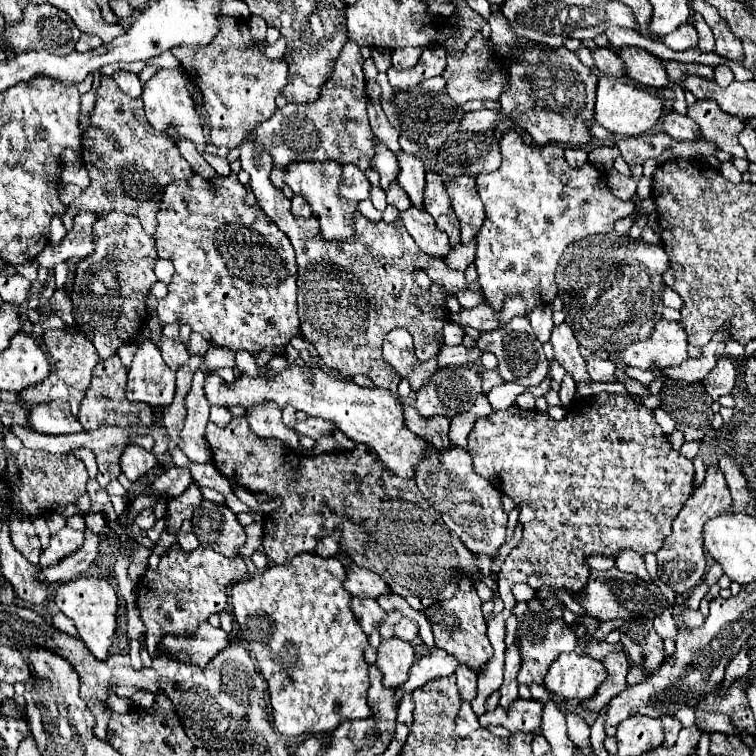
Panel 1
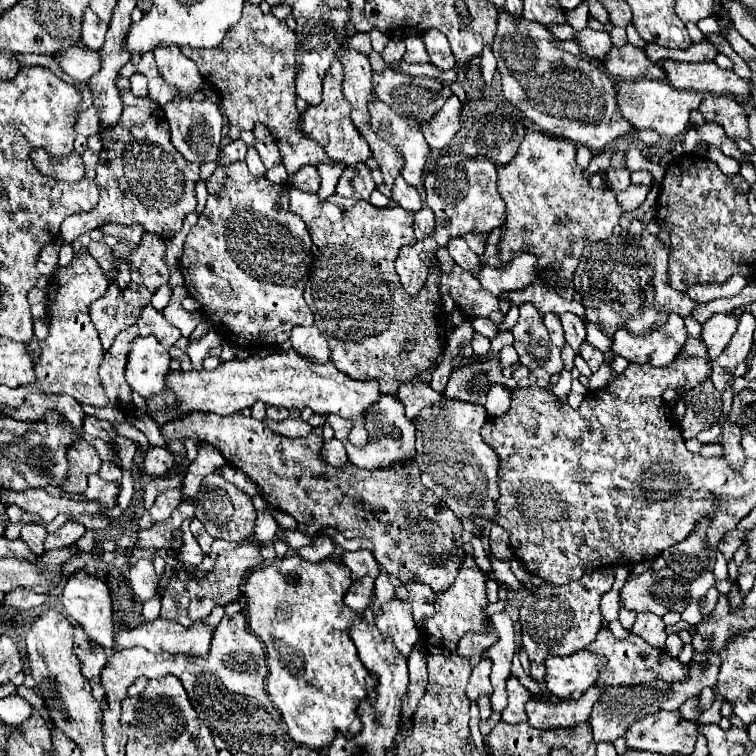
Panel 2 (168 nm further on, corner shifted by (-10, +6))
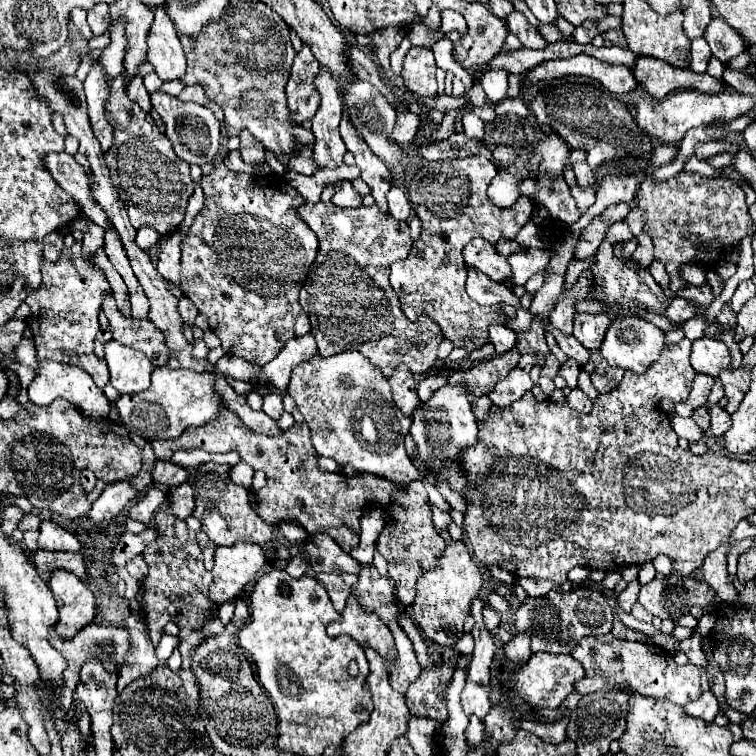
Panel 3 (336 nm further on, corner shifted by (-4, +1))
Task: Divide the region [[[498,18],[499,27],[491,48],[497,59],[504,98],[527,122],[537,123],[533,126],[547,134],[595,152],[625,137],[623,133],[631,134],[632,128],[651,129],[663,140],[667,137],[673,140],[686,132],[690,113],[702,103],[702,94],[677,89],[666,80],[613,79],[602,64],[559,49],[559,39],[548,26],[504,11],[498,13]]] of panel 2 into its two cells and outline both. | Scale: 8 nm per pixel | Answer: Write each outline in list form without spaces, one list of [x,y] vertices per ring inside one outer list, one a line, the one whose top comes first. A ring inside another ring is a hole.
[[[504,11],[498,13],[498,18],[499,27],[491,46],[497,59],[497,75],[504,98],[527,122],[533,121],[537,123],[533,126],[547,134],[595,152],[625,137],[623,133],[631,134],[632,126],[618,110],[615,79],[602,64],[559,49],[559,39],[548,26]]]
[[[615,79],[616,102],[621,117],[629,122],[632,128],[654,130],[663,140],[681,138],[690,126],[689,118],[693,110],[698,110],[702,103],[702,94],[695,91],[681,90],[671,86],[670,82]]]

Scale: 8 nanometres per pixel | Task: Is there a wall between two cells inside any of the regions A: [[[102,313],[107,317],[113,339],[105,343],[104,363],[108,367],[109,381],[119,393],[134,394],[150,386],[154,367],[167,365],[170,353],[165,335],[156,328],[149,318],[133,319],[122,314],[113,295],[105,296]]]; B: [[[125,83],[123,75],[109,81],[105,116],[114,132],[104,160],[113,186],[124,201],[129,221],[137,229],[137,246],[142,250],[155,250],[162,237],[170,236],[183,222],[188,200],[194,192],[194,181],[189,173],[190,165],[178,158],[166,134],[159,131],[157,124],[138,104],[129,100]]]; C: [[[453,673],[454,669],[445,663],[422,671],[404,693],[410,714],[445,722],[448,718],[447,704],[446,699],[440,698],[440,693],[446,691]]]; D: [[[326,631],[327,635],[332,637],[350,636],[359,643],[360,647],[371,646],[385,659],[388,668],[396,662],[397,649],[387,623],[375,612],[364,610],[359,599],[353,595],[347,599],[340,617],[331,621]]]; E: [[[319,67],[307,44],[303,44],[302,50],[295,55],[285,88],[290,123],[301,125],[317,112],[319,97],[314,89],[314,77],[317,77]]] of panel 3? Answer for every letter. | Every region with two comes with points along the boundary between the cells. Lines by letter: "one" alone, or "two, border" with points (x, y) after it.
A: two, border (113, 339), (139, 350), (154, 366)
B: two, border (137, 229), (148, 225), (153, 227), (162, 236)
C: one
D: one
E: one

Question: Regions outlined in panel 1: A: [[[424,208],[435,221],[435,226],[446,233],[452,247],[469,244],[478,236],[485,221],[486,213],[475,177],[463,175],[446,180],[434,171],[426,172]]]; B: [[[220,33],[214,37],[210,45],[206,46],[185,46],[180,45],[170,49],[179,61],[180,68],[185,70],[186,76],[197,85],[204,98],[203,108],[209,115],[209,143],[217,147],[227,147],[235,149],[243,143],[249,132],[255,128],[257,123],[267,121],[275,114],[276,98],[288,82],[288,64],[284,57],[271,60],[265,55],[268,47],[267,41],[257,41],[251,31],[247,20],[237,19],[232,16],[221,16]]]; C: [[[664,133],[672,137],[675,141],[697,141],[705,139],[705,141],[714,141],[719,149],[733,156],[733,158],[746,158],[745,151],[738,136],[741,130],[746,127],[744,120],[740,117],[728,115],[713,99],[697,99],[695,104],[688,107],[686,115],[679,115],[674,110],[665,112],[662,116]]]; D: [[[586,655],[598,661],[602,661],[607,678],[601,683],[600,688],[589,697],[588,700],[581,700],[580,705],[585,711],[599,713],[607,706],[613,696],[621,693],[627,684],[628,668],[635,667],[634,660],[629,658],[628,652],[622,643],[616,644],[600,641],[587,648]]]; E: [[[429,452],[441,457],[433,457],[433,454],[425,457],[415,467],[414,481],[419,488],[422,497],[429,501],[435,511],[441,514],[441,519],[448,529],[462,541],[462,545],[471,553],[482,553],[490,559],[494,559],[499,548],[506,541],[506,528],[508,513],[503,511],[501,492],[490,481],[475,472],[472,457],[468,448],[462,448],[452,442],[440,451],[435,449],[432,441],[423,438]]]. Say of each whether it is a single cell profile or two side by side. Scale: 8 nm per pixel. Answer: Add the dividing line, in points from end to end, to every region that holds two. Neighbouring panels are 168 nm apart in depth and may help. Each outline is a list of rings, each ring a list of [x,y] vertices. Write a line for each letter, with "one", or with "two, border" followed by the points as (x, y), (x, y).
A: two, border (445, 179), (443, 181), (444, 191), (450, 199), (452, 211), (458, 221), (462, 243)
B: one
C: two, border (686, 114), (697, 124), (702, 138)
D: two, border (602, 661), (610, 653), (620, 651), (625, 656), (628, 667)
E: one

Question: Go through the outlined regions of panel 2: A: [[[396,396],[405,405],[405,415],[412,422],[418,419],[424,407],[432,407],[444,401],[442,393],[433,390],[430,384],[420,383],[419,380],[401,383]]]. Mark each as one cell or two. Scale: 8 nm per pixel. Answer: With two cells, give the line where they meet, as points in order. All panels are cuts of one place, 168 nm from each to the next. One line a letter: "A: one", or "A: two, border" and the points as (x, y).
A: one

